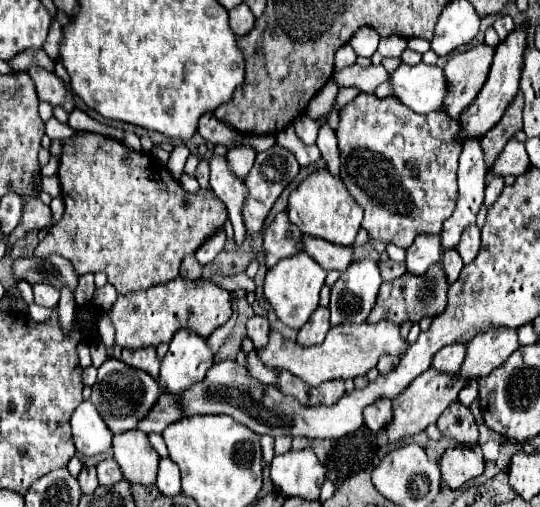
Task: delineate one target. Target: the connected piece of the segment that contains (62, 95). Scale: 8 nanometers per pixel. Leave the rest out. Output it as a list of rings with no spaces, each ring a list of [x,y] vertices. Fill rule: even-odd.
[[[29,68],[27,74],[35,82],[35,90],[41,102],[49,102],[51,106],[61,104],[68,113],[74,110],[73,94],[65,90],[65,84],[53,72],[47,72],[43,68]]]

